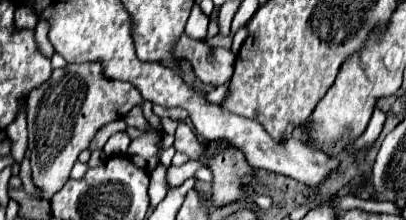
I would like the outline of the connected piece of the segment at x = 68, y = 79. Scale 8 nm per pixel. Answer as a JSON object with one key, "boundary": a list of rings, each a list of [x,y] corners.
{"boundary":[[[100,62],[92,64],[68,64],[62,70],[54,70],[50,80],[44,82],[40,88],[32,90],[28,96],[28,136],[30,136],[30,164],[32,164],[32,182],[40,190],[40,200],[52,200],[52,196],[66,184],[78,154],[88,148],[88,142],[94,134],[108,122],[124,118],[132,108],[142,108],[144,100],[140,92],[126,82],[106,80],[100,72]]]}

